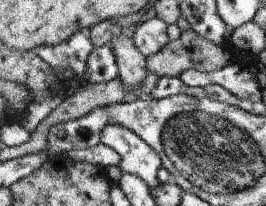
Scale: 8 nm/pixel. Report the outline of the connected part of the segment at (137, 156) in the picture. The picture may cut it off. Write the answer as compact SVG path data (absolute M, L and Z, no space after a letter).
M114 124L103 128L100 138L101 143L115 149L121 156L119 168L123 173L139 176L151 189L159 186L157 170L162 166L162 158L138 133Z

